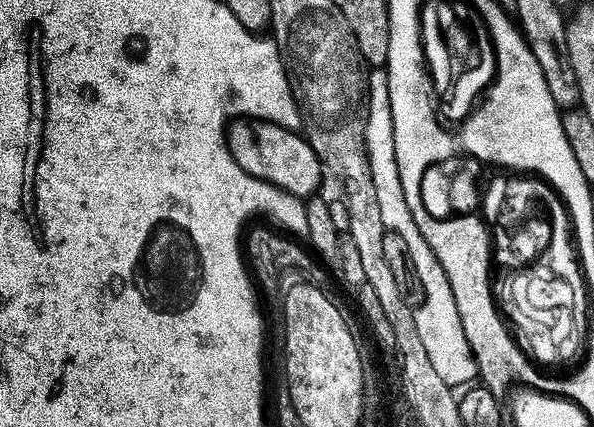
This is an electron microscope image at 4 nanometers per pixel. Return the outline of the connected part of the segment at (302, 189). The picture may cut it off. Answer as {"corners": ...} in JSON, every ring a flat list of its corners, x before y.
{"corners":[[239,117,229,124,226,146,230,148,236,165,240,165,244,173,276,185,289,195,313,196,317,192,314,190,322,183,324,174,322,162,310,142,306,140,305,134,297,130,281,127,275,123,251,121]]}

